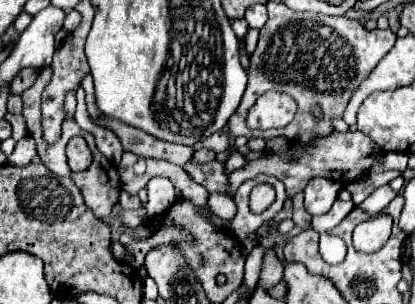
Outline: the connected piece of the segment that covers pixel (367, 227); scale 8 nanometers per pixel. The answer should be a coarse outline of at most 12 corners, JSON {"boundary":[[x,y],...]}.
{"boundary":[[376,215],[354,229],[354,247],[366,255],[388,241],[392,217]]}

